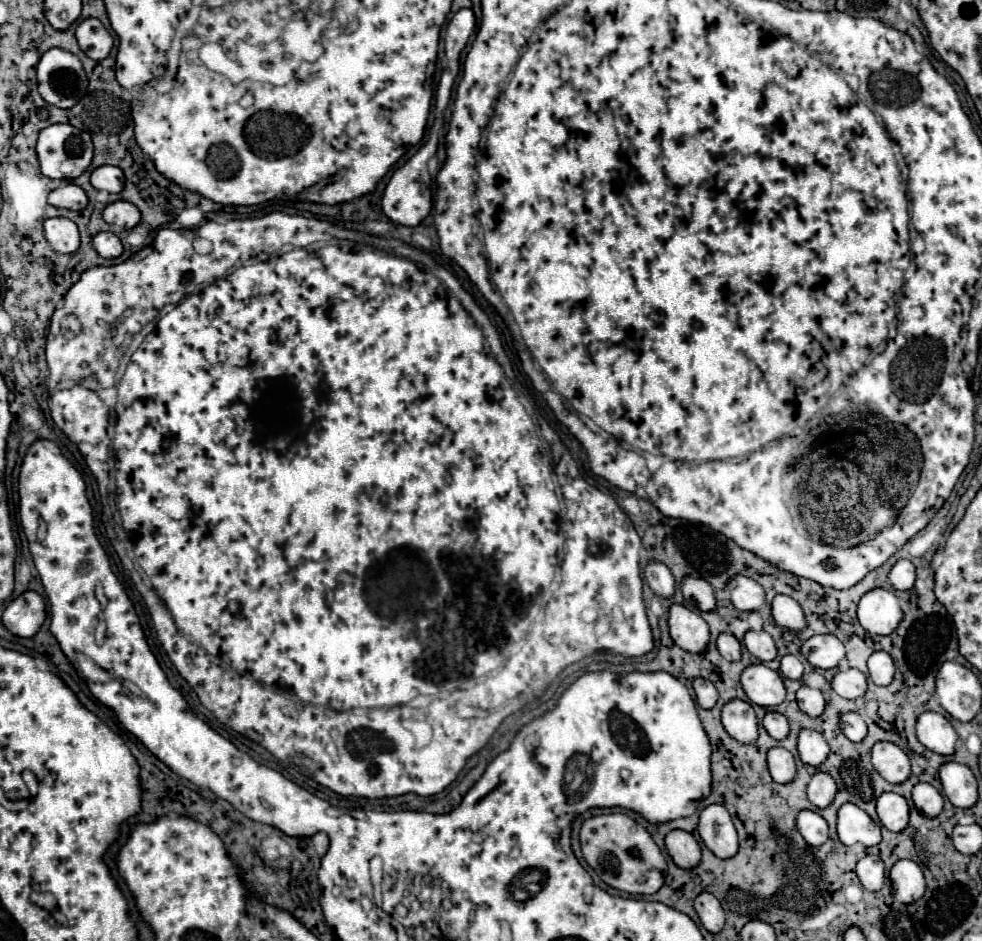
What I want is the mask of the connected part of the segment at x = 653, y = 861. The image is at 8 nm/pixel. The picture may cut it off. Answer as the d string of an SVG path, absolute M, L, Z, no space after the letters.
M599 814L591 816L581 824L579 832L581 852L587 864L597 872L597 876L611 888L629 894L653 894L657 892L667 874L667 862L659 846L653 842L651 834L627 814Z

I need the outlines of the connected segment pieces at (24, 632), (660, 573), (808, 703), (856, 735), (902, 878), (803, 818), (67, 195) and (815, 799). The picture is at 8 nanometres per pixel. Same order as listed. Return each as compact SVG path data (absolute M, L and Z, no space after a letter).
M37 592L21 594L3 612L5 628L21 638L35 636L43 622L45 622L45 602Z
M653 560L653 564L647 564L645 580L657 596L671 598L671 594L675 590L675 580L673 580L673 574L669 572L669 568L665 568L665 564L657 564L657 560Z
M805 684L797 690L797 702L799 702L799 708L809 716L819 716L825 710L825 698L821 690L809 688Z
M843 712L839 716L839 724L841 724L841 730L843 734L851 740L851 742L859 742L865 738L867 734L867 724L865 720L857 714L857 712Z
M899 860L891 868L893 898L903 904L917 902L925 892L925 880L921 868L913 860Z
M801 810L797 816L797 828L807 844L821 846L827 840L827 822L821 814L813 810Z
M69 182L65 186L55 188L49 194L49 204L61 206L61 208L67 208L67 210L83 210L87 206L87 194L79 186Z
M817 772L807 786L807 798L817 808L829 806L835 798L835 780L825 772Z

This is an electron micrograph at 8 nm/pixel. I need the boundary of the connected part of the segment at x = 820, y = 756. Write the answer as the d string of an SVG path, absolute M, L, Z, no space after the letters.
M805 728L799 732L797 750L799 750L803 764L807 764L807 766L821 766L829 754L829 746L827 746L825 738L819 732L805 730Z

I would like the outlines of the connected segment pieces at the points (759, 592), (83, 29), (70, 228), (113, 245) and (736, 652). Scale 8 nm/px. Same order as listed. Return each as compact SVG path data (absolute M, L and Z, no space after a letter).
M731 576L727 590L729 590L729 600L737 610L753 612L765 604L763 588L755 580L749 580L747 576Z
M85 18L77 24L75 36L79 42L79 48L93 60L103 60L113 48L113 38L107 32L107 28L97 18Z
M47 218L43 230L45 238L59 254L71 254L79 248L79 230L69 218Z
M99 232L93 236L93 248L103 258L117 258L123 252L121 240L113 232Z
M719 634L717 638L717 650L725 660L741 660L741 644L733 634Z

